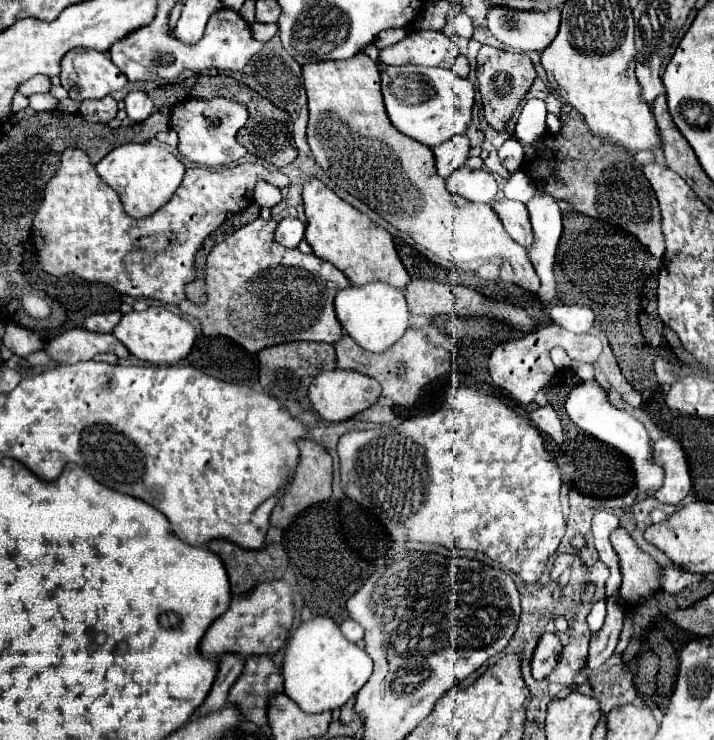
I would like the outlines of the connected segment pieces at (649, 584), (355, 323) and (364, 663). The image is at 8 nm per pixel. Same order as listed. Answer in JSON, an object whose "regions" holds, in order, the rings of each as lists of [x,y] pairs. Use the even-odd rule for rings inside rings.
{"regions":[[[[618,527],[610,535],[610,541],[620,557],[620,569],[624,577],[620,585],[620,597],[628,605],[646,603],[656,591],[662,589],[662,583],[658,581],[662,575],[660,563],[648,553],[642,553],[624,527]]],[[[374,281],[366,283],[362,287],[350,285],[342,291],[338,291],[334,309],[338,315],[338,321],[342,323],[342,329],[366,351],[382,353],[388,347],[392,347],[406,331],[408,327],[408,305],[402,289],[390,287],[388,283]]],[[[314,617],[300,623],[300,627],[290,635],[282,675],[284,693],[306,713],[334,711],[346,705],[368,681],[372,673],[372,659],[362,647],[348,641],[338,625],[328,617]]]]}

